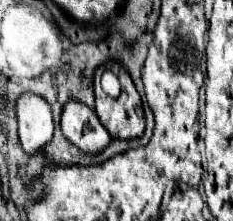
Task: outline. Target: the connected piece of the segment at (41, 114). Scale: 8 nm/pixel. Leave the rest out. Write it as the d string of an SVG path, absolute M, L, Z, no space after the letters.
M23 93L17 103L19 139L25 153L39 151L53 137L53 119L49 103L33 93Z

